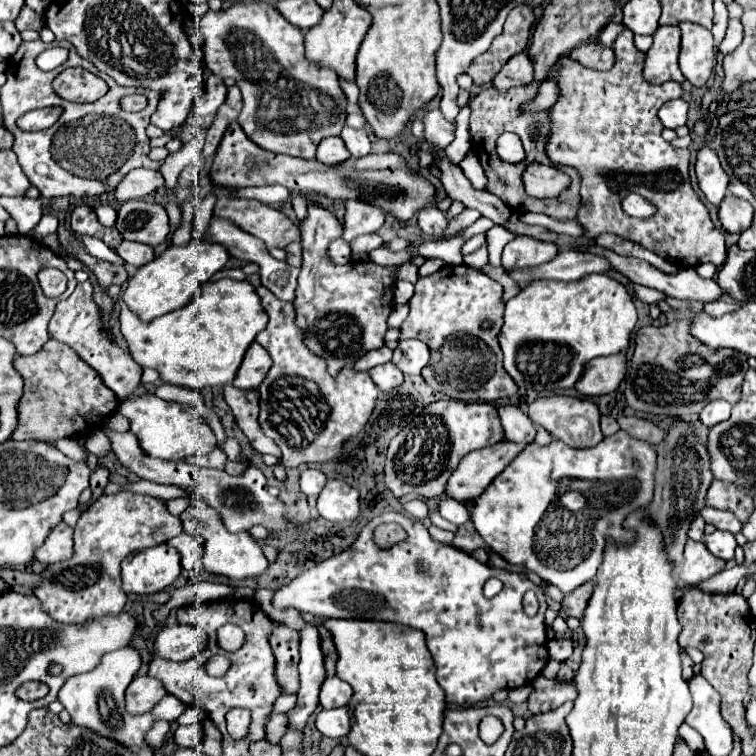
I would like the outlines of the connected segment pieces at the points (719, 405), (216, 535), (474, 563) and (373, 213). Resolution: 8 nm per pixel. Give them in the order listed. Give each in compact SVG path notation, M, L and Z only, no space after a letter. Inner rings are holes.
M712 400L712 402L700 412L700 422L702 422L704 426L712 428L712 426L716 426L718 422L728 420L728 418L730 418L730 410L732 410L732 406L730 406L728 402L724 402L724 400Z
M190 498L190 506L178 516L182 522L184 532L188 534L200 534L206 538L206 550L204 550L204 568L206 572L220 574L232 580L242 580L242 578L256 578L268 568L268 560L262 554L260 544L250 536L250 532L240 532L232 534L226 530L226 526L220 522L220 514L212 510L202 498Z
M388 512L370 520L348 550L316 564L314 568L294 578L290 584L276 590L272 602L276 608L292 606L304 614L312 614L324 620L354 618L354 620L378 620L378 622L392 622L410 628L420 628L426 634L426 646L436 664L436 680L446 692L446 702L454 706L484 702L500 688L510 690L532 684L548 662L546 624L544 624L544 612L548 606L542 588L532 584L524 574L514 574L488 564L480 564L476 558L454 546L434 542L428 530L418 520L412 520L398 512ZM386 522L400 524L408 532L408 540L394 544L392 548L380 548L374 542L374 530L376 526ZM492 576L500 578L504 582L504 588L496 598L488 600L482 594L482 586ZM526 590L534 590L540 602L540 610L532 618L526 616L522 610L522 596Z
M348 200L346 202L346 218L344 218L344 234L342 238L350 242L360 234L376 232L384 224L384 210L372 206L364 200Z

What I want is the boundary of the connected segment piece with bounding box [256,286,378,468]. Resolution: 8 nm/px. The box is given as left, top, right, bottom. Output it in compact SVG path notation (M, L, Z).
M264 286L258 288L258 296L270 322L266 330L258 334L256 342L266 348L272 358L272 368L258 388L260 426L264 434L280 446L286 468L338 460L344 442L360 434L366 426L378 398L378 388L368 372L356 372L354 368L344 368L332 378L326 372L324 360L304 346L304 332L294 324L296 312L292 304L278 300Z

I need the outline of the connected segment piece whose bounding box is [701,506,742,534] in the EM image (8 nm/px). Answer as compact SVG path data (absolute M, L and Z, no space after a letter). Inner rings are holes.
M705 506L701 511L701 516L712 526L716 526L718 530L728 530L732 534L738 534L742 530L742 522L727 510L718 510Z

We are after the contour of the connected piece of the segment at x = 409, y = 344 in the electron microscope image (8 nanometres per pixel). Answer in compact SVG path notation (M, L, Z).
M400 340L392 362L404 372L404 374L420 374L420 370L428 364L430 350L420 340Z

